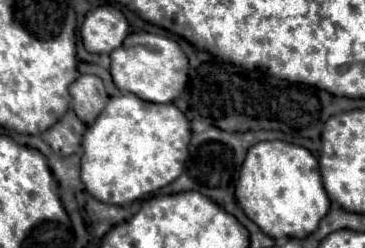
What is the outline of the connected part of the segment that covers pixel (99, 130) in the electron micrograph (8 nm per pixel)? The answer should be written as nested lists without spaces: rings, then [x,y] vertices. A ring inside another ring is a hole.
[[[132,93],[112,97],[82,137],[82,183],[102,203],[134,203],[166,187],[182,173],[190,135],[186,115],[172,103],[156,105]]]

